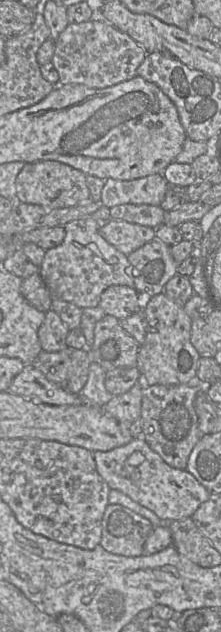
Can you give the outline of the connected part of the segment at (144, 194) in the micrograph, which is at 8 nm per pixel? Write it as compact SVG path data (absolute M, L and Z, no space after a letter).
M153 174L134 180L106 179L100 204L107 208L123 204L160 206L168 190L162 174Z

